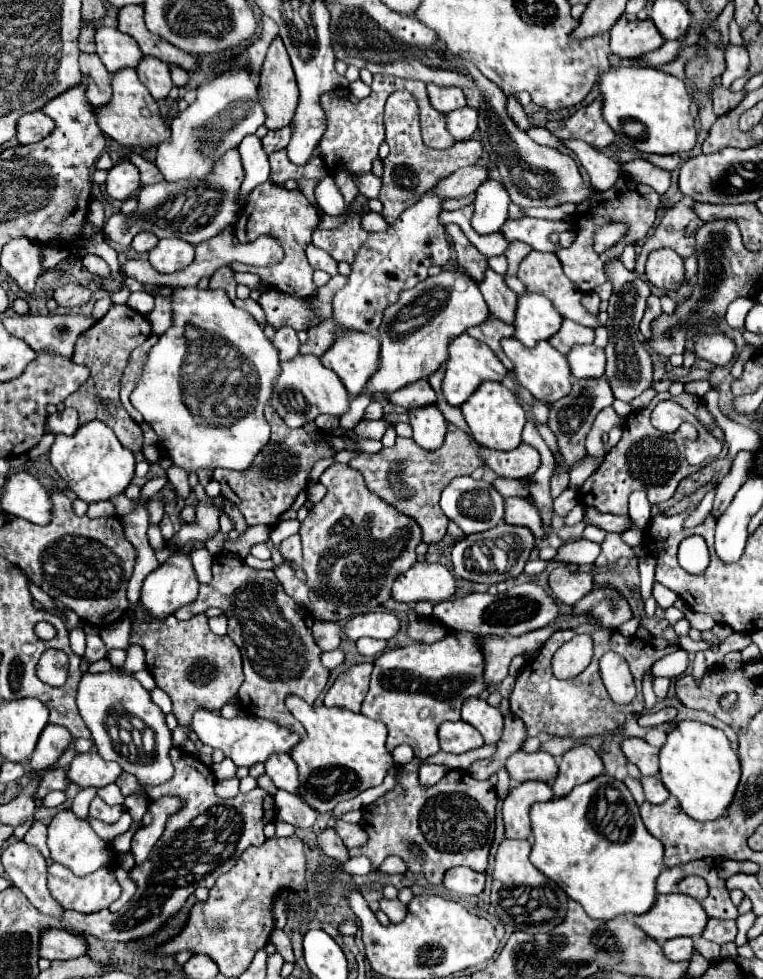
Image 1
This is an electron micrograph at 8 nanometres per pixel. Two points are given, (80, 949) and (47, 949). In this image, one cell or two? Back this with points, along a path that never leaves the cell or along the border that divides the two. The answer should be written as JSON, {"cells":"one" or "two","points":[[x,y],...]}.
{"cells":"one","points":[[63,947]]}

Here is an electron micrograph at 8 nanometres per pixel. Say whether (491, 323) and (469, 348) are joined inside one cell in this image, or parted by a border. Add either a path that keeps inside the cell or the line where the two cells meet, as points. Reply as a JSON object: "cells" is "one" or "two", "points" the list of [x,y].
{"cells":"two","points":[[467,332],[473,339],[488,345],[493,350],[493,353],[508,369],[508,374]]}

